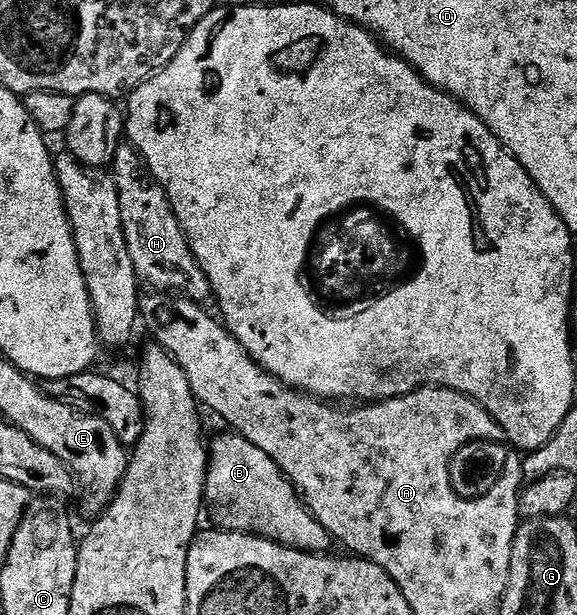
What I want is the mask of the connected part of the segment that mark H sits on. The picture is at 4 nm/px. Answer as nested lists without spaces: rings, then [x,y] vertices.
[[[122,144],[118,147],[112,163],[112,177],[120,196],[120,220],[124,220],[128,256],[132,256],[139,283],[154,292],[180,294],[193,302],[209,303],[212,291],[208,276],[204,268],[200,268],[164,188],[155,182],[142,155],[133,146]]]

